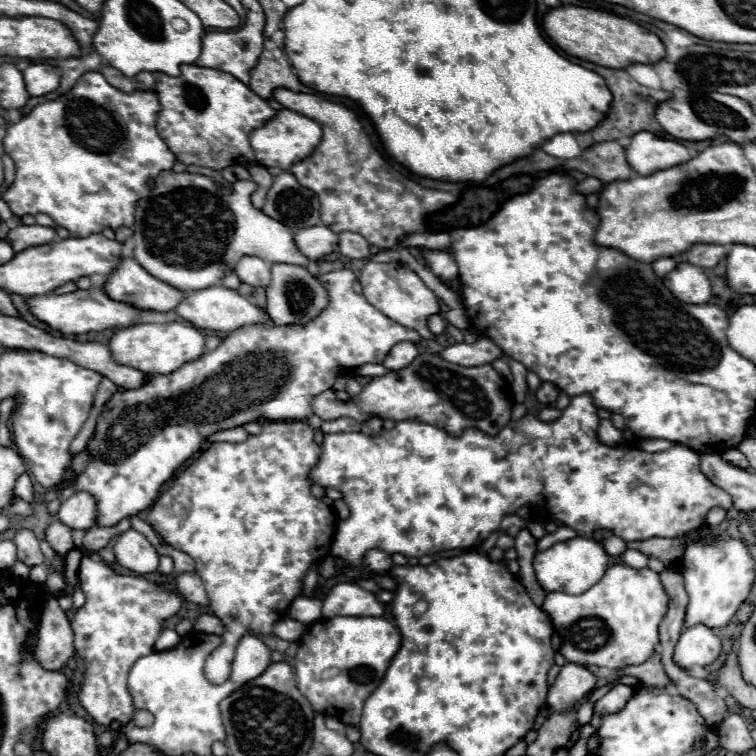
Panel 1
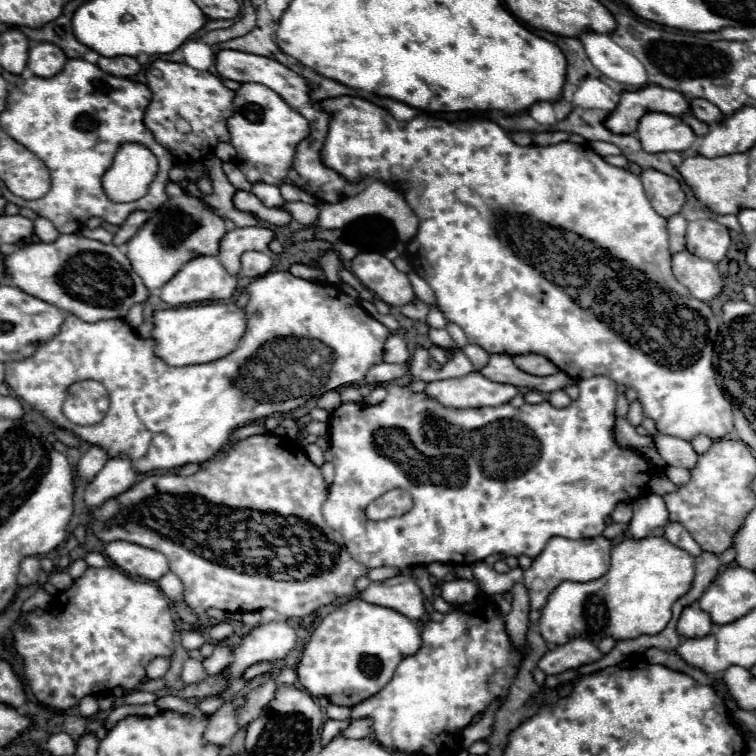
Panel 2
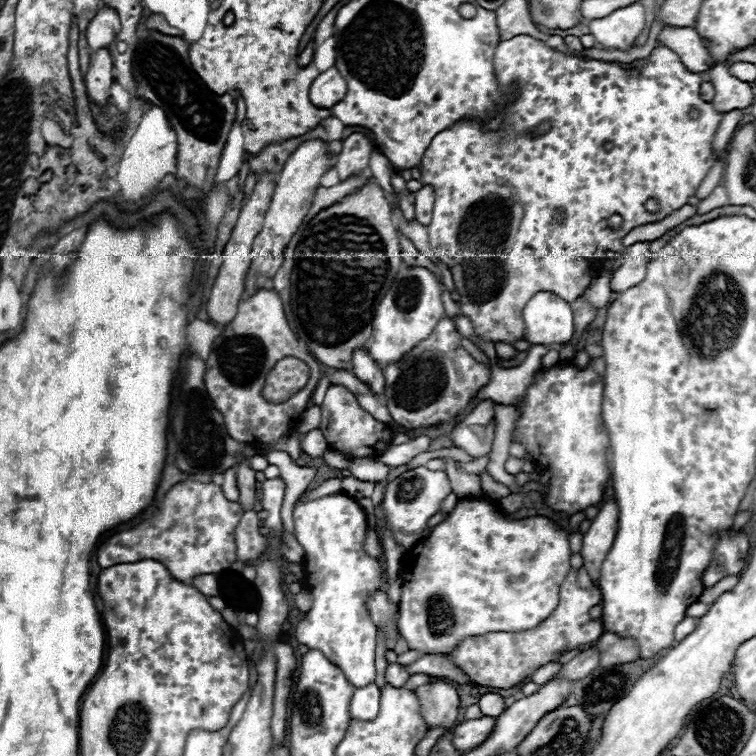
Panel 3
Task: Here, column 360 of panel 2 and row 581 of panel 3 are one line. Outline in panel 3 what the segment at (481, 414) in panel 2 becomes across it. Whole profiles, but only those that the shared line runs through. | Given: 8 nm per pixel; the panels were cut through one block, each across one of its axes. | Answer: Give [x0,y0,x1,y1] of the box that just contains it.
[398,498,570,656]

